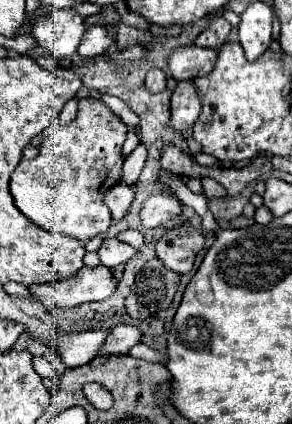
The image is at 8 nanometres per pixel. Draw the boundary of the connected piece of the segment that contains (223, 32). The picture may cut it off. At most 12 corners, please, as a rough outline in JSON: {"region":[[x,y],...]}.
{"region":[[217,17],[199,33],[195,45],[217,49],[227,41],[231,25]]}

